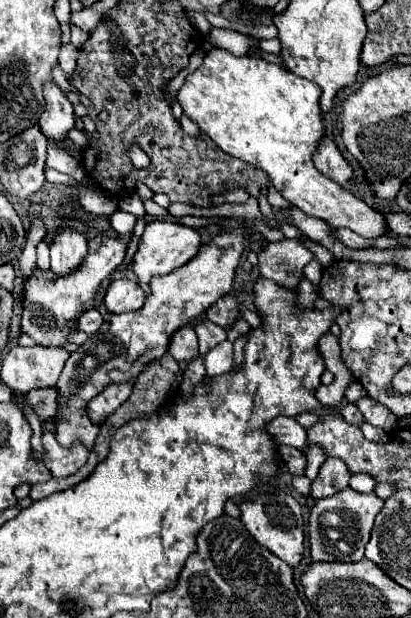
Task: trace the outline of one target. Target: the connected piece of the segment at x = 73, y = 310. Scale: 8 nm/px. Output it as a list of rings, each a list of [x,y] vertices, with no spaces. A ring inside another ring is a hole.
[[[132,233],[118,235],[118,237],[94,237],[88,243],[88,255],[84,259],[84,265],[80,269],[64,279],[58,279],[52,275],[52,271],[38,271],[34,269],[32,277],[26,281],[26,293],[24,293],[24,313],[22,313],[22,333],[32,337],[38,345],[58,345],[62,347],[68,341],[68,335],[74,333],[72,325],[80,313],[86,309],[92,309],[102,303],[100,281],[108,277],[126,257],[128,243],[132,239]]]

